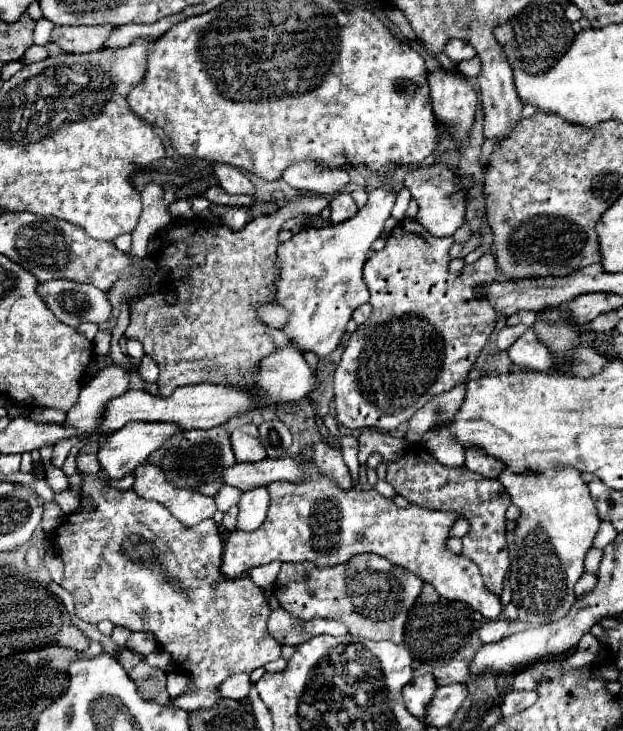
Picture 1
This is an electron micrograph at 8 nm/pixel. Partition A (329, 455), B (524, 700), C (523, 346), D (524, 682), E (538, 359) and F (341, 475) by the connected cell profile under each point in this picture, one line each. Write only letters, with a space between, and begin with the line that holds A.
A F
B
C E
D

